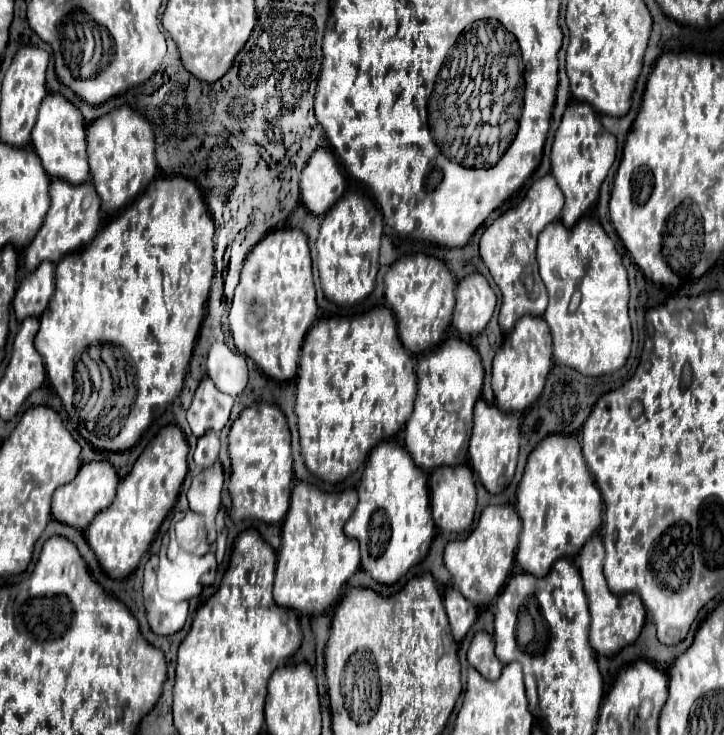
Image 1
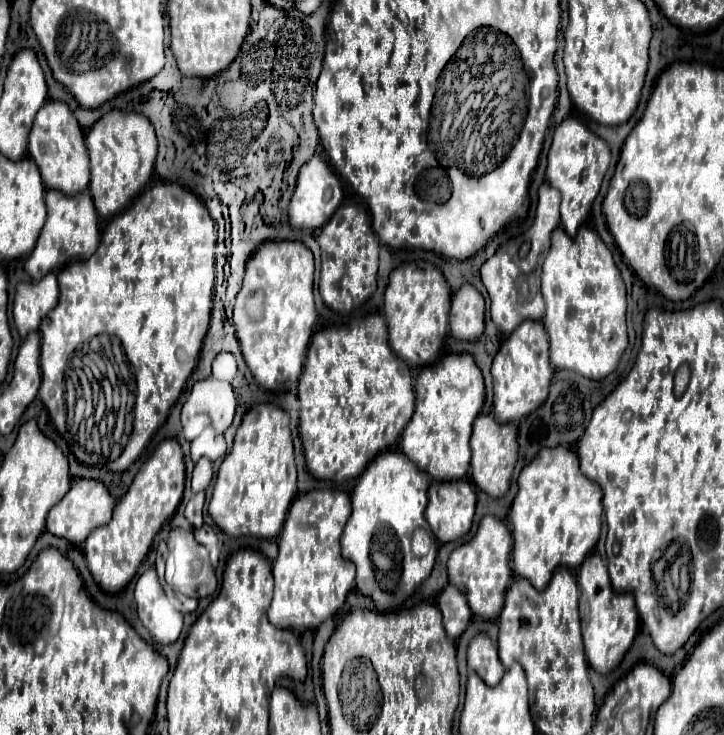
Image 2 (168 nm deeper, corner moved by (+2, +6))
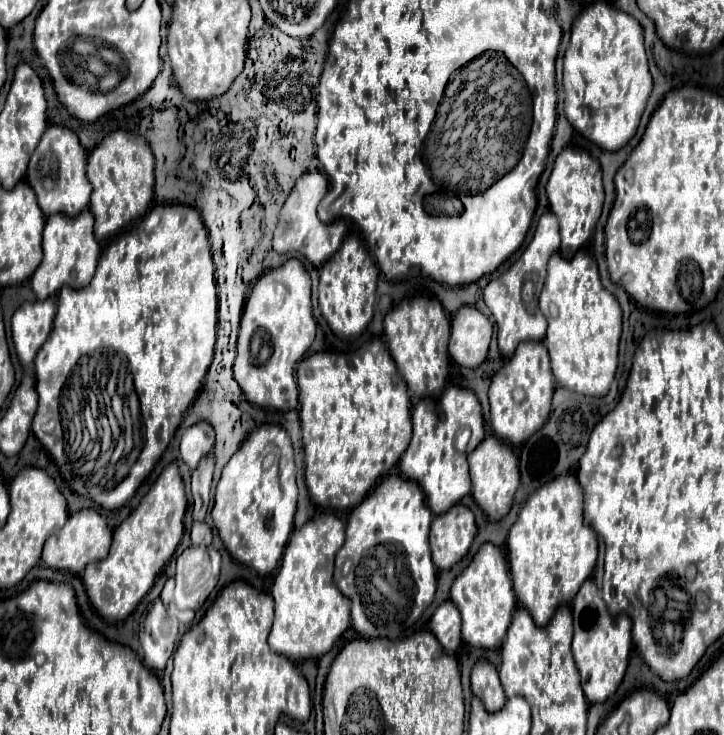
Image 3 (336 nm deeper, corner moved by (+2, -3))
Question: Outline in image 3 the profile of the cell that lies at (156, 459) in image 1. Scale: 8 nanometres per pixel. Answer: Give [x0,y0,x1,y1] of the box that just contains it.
[82,464,184,622]

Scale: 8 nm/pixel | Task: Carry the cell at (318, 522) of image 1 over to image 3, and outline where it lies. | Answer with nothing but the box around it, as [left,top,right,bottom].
[268,514,350,662]

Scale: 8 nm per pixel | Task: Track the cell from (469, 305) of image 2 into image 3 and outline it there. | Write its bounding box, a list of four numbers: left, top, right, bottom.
[450,306,492,368]

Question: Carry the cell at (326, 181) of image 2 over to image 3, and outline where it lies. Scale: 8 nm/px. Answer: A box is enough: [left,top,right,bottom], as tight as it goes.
[272,170,346,266]

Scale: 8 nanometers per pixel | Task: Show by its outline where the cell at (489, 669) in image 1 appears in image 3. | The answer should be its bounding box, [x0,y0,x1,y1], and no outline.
[472,660,506,712]

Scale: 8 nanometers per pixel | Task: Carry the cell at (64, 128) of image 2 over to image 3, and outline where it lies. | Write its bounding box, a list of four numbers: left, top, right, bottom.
[26,126,92,216]

